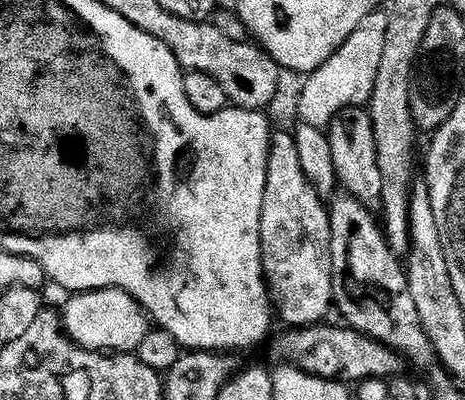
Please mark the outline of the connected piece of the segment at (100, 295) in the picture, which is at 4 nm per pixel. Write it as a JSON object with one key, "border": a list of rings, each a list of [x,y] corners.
{"border":[[[99,288],[97,292],[79,292],[69,297],[64,312],[64,331],[75,344],[89,352],[106,354],[137,353],[140,342],[152,331],[152,321],[140,305],[119,288]]]}

